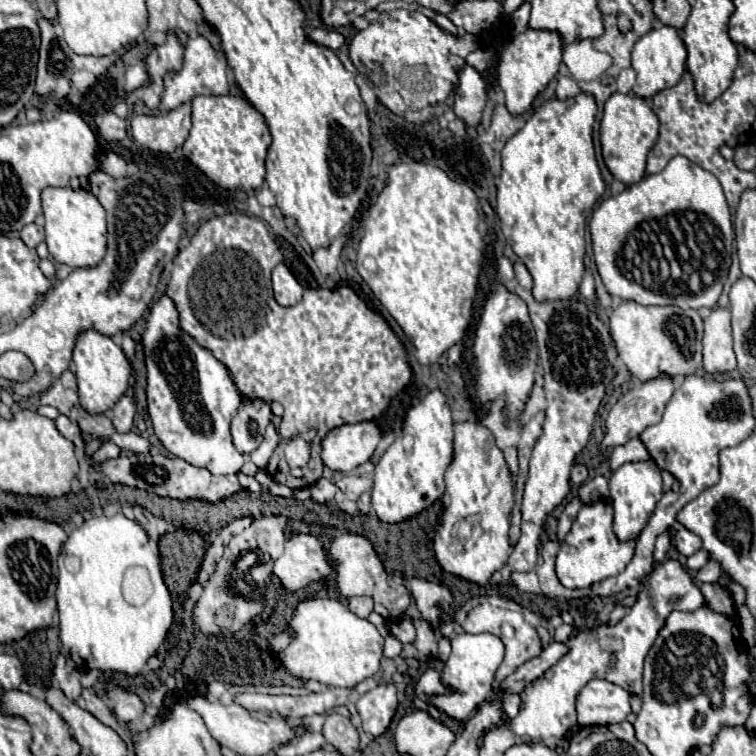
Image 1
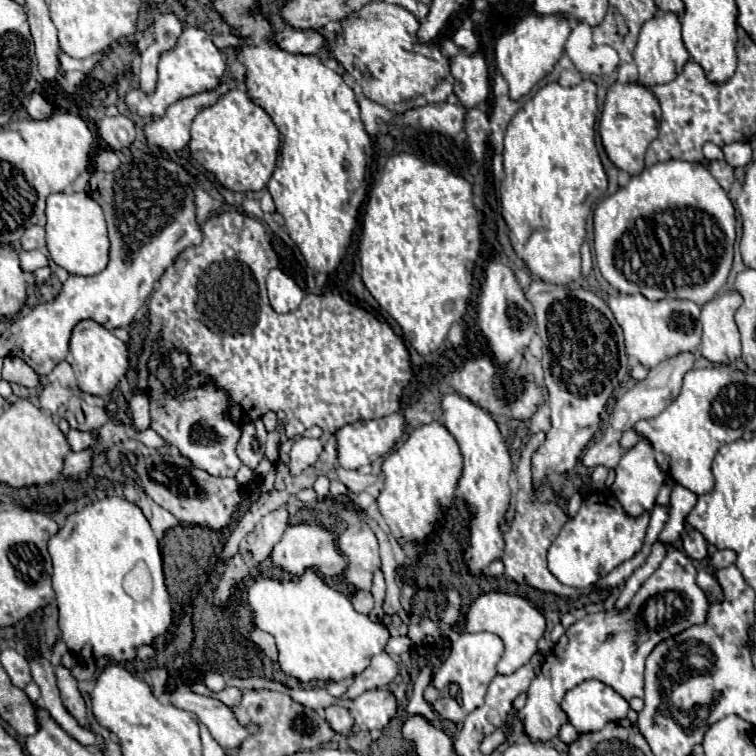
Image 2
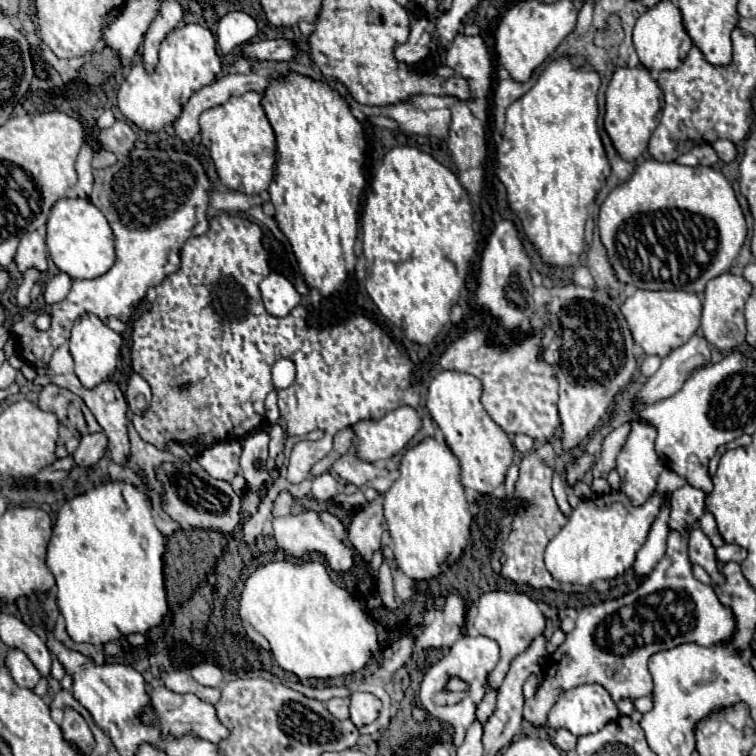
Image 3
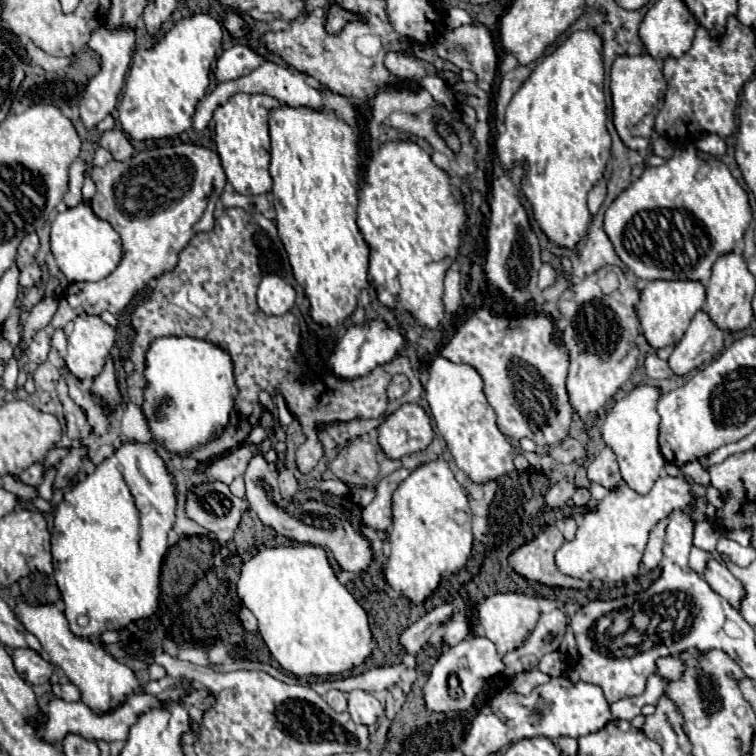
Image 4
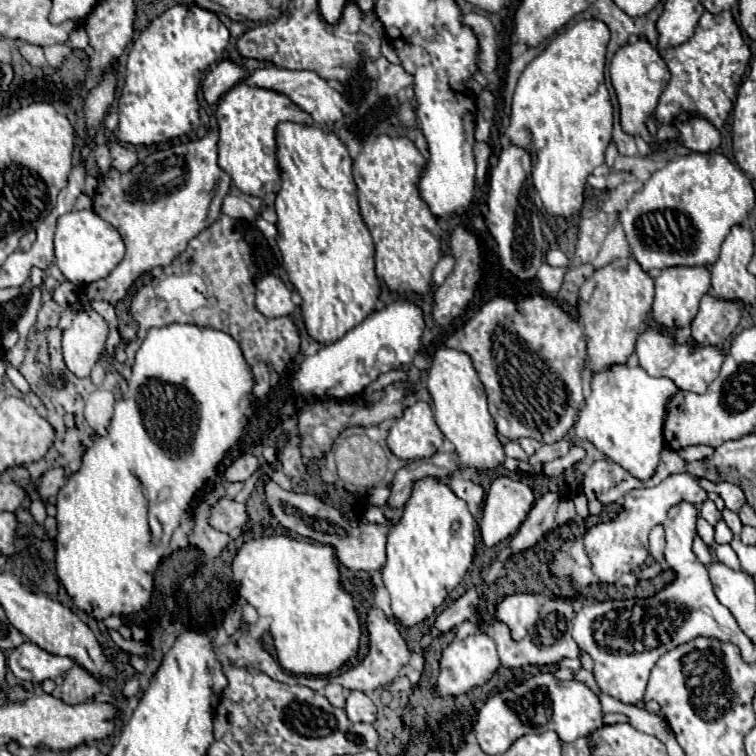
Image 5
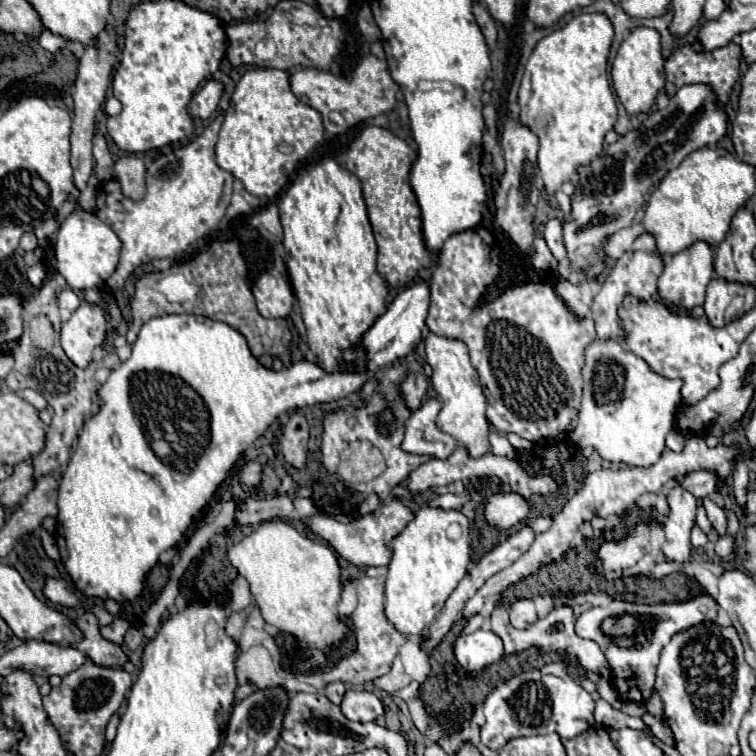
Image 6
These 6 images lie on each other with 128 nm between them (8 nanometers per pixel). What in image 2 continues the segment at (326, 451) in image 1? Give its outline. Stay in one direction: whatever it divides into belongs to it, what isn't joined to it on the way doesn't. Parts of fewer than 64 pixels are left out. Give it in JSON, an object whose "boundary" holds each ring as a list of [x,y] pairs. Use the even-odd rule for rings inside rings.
{"boundary":[[[402,414],[346,424],[336,432],[338,464],[346,470],[370,466],[400,440],[404,430],[406,424]]]}

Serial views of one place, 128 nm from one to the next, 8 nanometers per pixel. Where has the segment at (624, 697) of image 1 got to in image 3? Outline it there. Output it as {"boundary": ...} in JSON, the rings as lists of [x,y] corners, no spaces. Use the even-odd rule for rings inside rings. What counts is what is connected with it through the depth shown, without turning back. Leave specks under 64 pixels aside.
{"boundary":[[[600,684],[576,686],[552,706],[548,726],[552,730],[568,728],[576,736],[592,734],[620,716],[618,706]]]}

